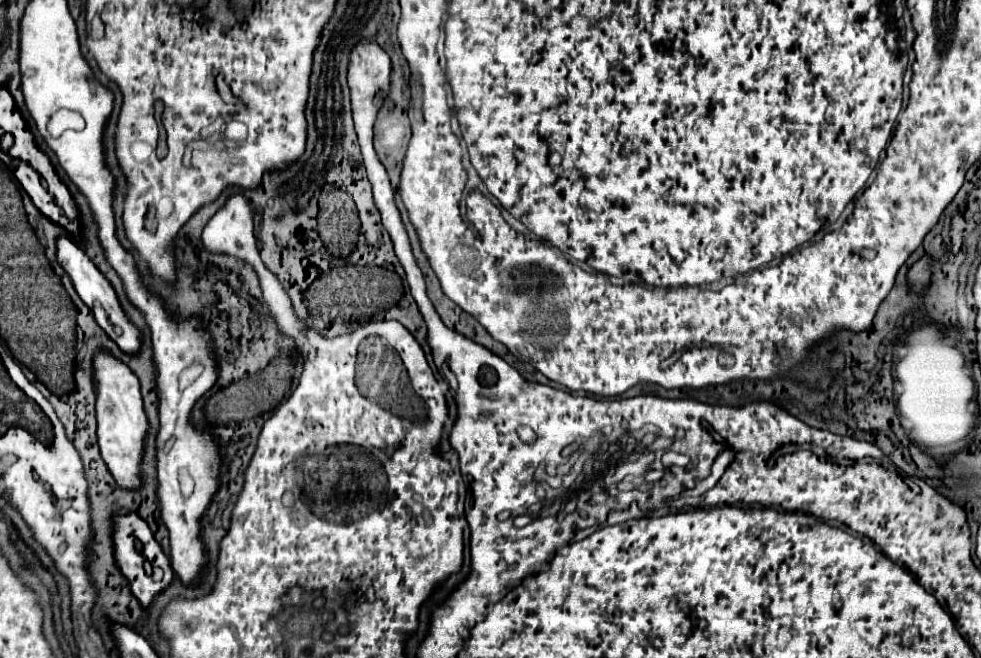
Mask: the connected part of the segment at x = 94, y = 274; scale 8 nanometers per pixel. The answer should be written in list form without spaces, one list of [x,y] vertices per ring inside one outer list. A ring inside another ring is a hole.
[[[58,236],[56,238],[56,258],[58,258],[58,264],[66,270],[66,274],[70,276],[78,296],[82,298],[82,302],[92,310],[96,322],[100,324],[100,328],[128,354],[134,354],[138,352],[140,348],[140,332],[128,322],[126,314],[122,312],[120,304],[118,304],[118,298],[116,298],[116,292],[112,290],[110,282],[102,276],[102,272],[92,264],[92,260],[84,254],[84,250],[70,238],[70,236]]]

